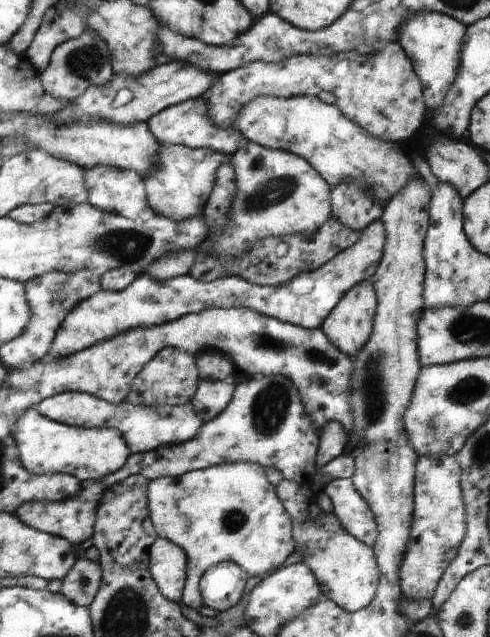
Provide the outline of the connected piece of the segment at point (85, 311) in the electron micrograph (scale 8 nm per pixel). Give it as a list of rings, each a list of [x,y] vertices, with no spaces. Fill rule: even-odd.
[[[380,220],[373,221],[361,230],[361,238],[349,249],[342,250],[328,264],[312,273],[300,274],[293,281],[276,287],[271,285],[254,285],[239,277],[225,277],[216,281],[203,282],[195,280],[190,274],[175,277],[170,281],[156,281],[143,272],[125,290],[95,293],[90,302],[82,302],[70,318],[65,318],[62,334],[54,338],[50,348],[50,357],[70,357],[108,341],[118,334],[133,329],[146,329],[148,326],[162,325],[178,321],[188,314],[200,312],[203,308],[234,309],[246,308],[278,321],[300,326],[306,330],[320,329],[325,319],[337,307],[344,295],[355,285],[371,280],[377,273],[387,239]]]

